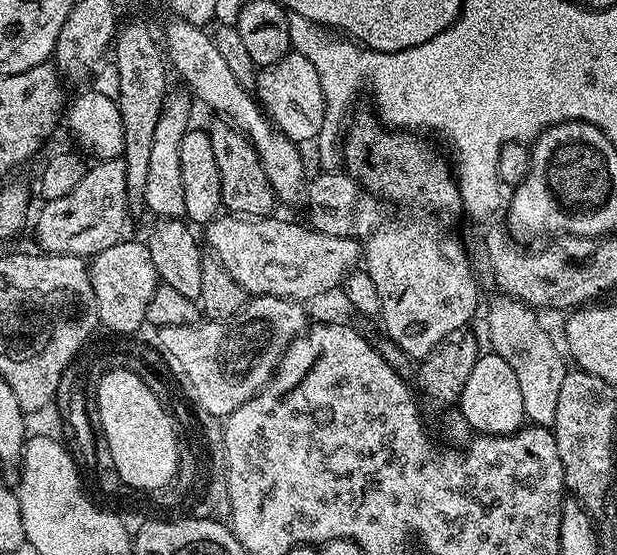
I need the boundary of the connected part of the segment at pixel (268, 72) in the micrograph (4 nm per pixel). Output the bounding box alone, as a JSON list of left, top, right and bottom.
[253,51,327,143]

